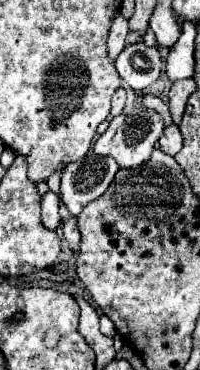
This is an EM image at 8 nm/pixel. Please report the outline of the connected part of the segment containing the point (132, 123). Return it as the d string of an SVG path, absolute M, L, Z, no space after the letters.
M126 88L126 106L122 110L120 116L112 118L108 130L94 142L94 152L102 154L102 156L112 156L120 168L134 168L134 166L140 166L144 164L146 160L150 160L150 154L158 142L158 138L162 136L162 130L164 130L164 124L162 124L162 118L146 108L142 104L142 94L136 94L132 88Z

